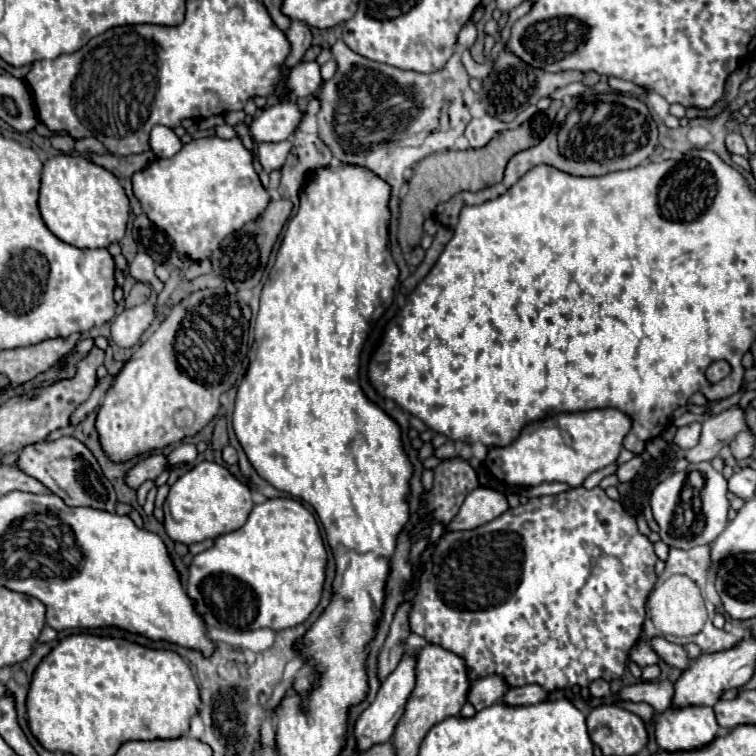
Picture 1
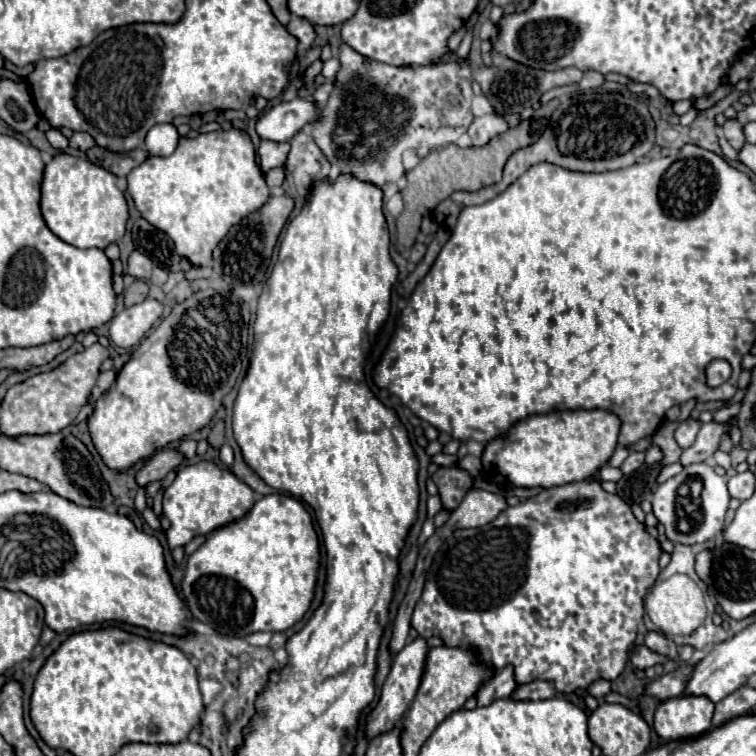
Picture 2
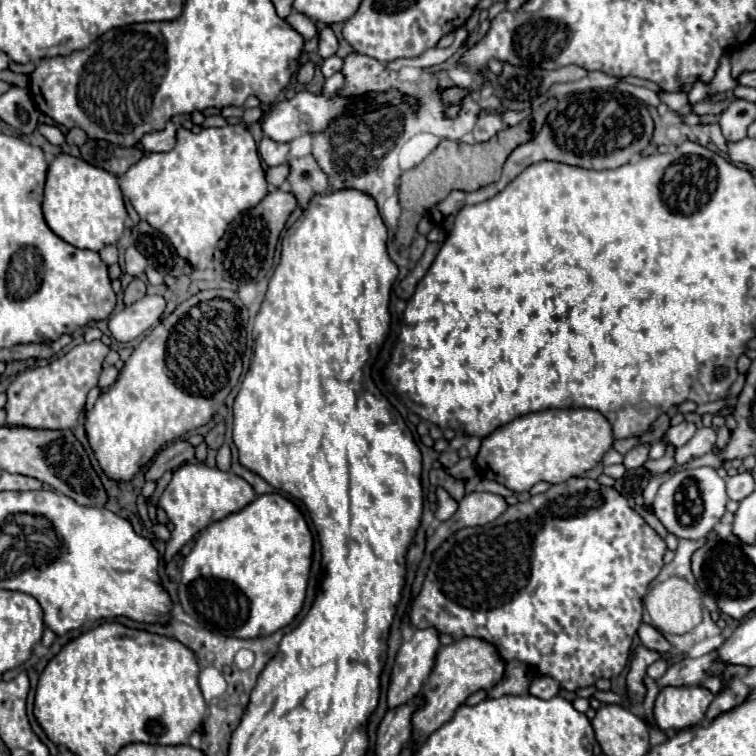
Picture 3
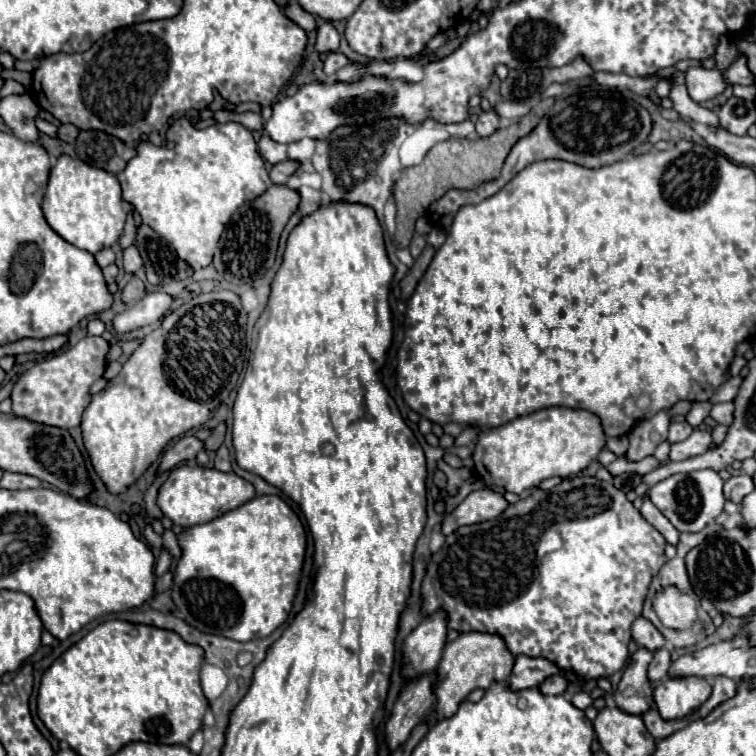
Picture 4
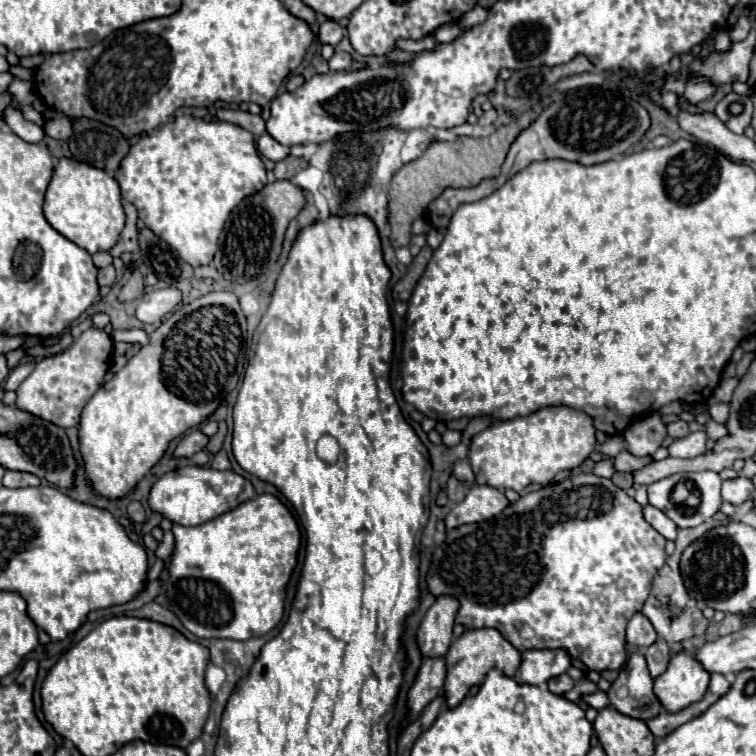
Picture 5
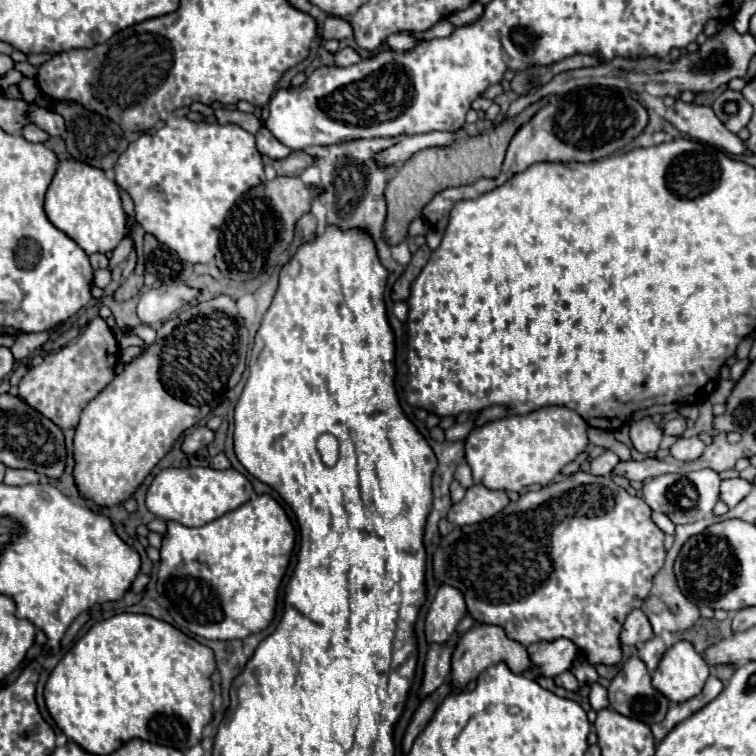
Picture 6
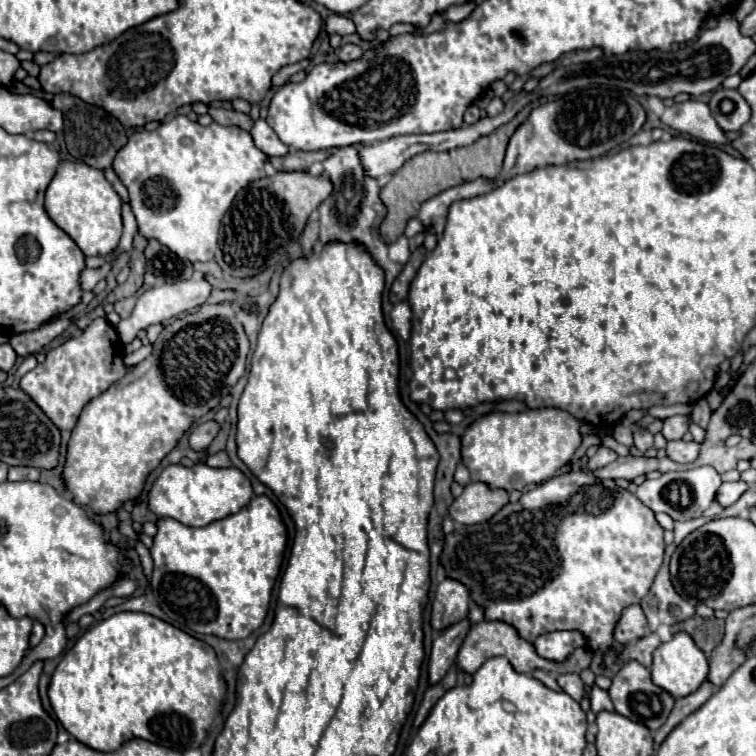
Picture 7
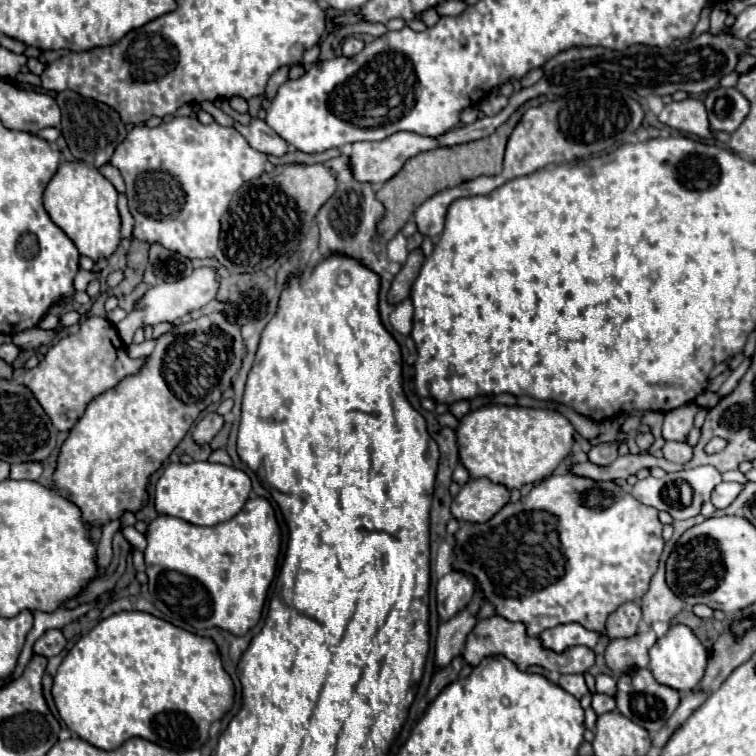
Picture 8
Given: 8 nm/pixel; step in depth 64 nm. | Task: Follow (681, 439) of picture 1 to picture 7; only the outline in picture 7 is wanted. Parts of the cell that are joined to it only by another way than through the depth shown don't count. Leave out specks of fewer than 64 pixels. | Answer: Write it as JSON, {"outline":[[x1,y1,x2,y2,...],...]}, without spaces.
{"outline":[[684,414,670,416,664,420,662,434,666,440,680,440,688,432,688,426,690,426,690,416,684,416]]}

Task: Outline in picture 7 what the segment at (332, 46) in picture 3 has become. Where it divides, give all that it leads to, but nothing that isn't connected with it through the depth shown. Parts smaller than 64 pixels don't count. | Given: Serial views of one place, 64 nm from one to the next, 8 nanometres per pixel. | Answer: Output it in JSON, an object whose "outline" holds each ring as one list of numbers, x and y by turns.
{"outline":[[330,14,328,18,326,18,326,32,328,34,334,34,334,32,338,32,338,34,352,34,354,32,354,28,352,28,352,20,348,18,346,20,346,16,340,16,340,14]]}

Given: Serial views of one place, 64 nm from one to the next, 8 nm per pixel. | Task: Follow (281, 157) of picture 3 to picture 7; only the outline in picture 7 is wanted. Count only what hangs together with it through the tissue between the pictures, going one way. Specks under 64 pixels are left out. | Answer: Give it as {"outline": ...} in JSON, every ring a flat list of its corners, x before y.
{"outline":[[256,120,250,128,250,136,254,140,254,146,262,150,266,156,286,156,288,146,276,136,276,132,266,124,266,120]]}

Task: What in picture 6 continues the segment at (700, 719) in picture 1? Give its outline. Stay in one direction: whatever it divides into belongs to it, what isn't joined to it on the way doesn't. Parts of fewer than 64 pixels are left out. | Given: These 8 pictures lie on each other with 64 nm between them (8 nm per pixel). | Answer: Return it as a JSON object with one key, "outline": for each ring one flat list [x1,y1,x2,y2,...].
{"outline":[[680,640,662,654,652,672,652,686,670,702,684,702,702,692,708,676,710,666,704,656,698,654,688,640]]}

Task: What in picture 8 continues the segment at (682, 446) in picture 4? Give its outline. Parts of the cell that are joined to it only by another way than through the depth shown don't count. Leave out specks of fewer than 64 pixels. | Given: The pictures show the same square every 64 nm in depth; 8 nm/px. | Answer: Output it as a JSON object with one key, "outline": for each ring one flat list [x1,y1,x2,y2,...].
{"outline":[[666,442,664,448,664,458,670,462,688,462,692,458,692,446,688,446,686,442]]}

